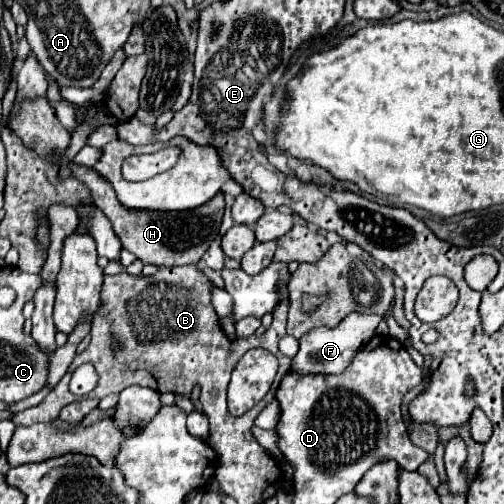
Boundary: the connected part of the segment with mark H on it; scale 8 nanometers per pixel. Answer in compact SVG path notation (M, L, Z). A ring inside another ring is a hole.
M69 160L69 170L71 170L73 178L77 178L81 184L85 184L89 188L95 206L111 220L113 232L121 240L123 248L133 252L145 264L155 264L155 266L195 264L207 252L209 244L217 236L217 228L221 226L223 212L225 212L223 192L219 192L207 204L203 204L199 208L193 208L193 210L187 210L187 212L185 210L183 212L131 210L117 200L117 194L115 194L113 186L99 172L95 172L91 166L81 166L81 164L75 164L73 160ZM177 220L179 220L179 230L177 230Z

